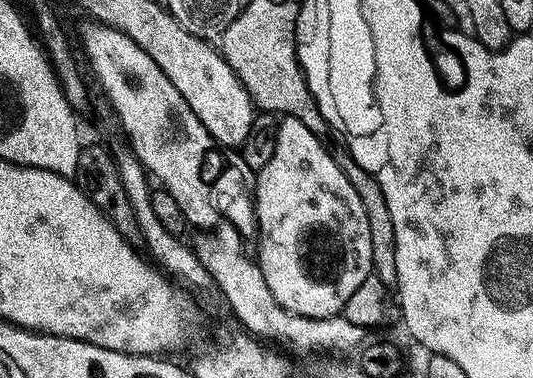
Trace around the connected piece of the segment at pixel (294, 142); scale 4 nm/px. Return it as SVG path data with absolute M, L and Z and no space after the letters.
M283 118L278 124L278 144L276 151L272 153L272 161L263 171L257 172L256 179L256 216L258 215L258 227L262 230L262 244L258 247L257 262L264 273L264 281L268 281L268 289L272 289L272 297L288 313L308 317L309 319L332 319L341 316L345 312L348 301L352 301L356 289L364 285L374 274L374 254L372 253L372 225L368 225L368 213L364 209L364 201L360 201L360 193L352 189L352 181L340 169L340 165L334 160L333 154L328 150L323 140L317 139L308 129L308 125L300 125L300 121Z

